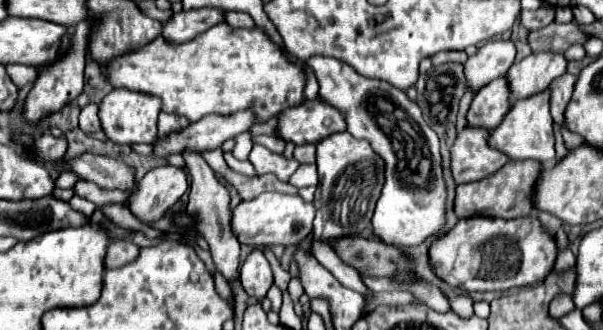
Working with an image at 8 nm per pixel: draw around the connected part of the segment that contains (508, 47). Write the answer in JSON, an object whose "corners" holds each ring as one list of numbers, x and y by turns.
{"corners":[[492,40,478,48,474,56,464,64,466,90,478,92,482,86,492,82,498,76,504,76,514,64,516,48,512,40]]}

